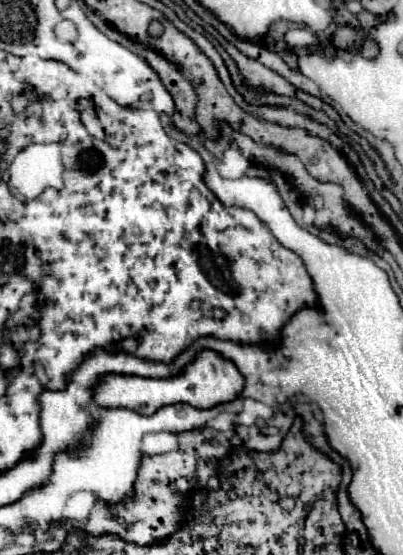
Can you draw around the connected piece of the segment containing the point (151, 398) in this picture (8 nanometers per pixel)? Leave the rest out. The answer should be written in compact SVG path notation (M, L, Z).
M203 350L183 374L167 380L139 378L139 376L105 376L95 388L95 404L103 408L129 408L139 414L151 416L167 404L191 404L193 408L213 408L225 402L233 402L243 392L243 376L233 362L225 360L217 352Z

